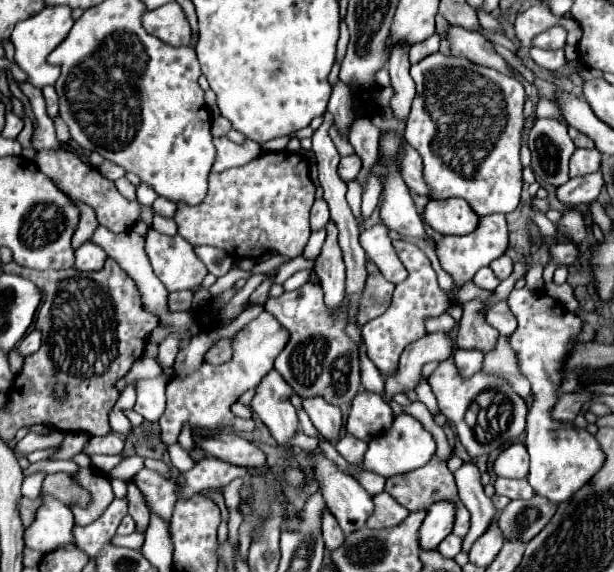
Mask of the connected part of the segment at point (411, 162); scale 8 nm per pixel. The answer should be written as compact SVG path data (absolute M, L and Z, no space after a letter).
M411 146L405 148L405 156L403 156L403 180L409 186L409 190L417 192L419 196L427 196L427 198L431 196L431 186L427 186L423 178L423 162Z

